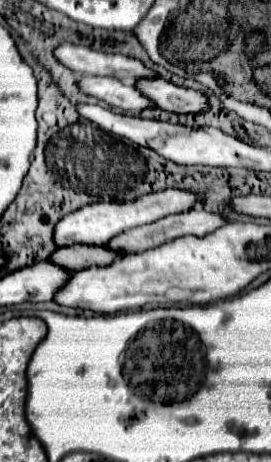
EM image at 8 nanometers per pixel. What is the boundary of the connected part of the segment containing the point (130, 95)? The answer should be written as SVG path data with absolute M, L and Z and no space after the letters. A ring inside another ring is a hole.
M78 77L78 87L90 97L96 97L110 107L120 109L132 109L140 111L144 107L154 107L150 99L146 99L134 85L126 85L120 79L114 77Z

